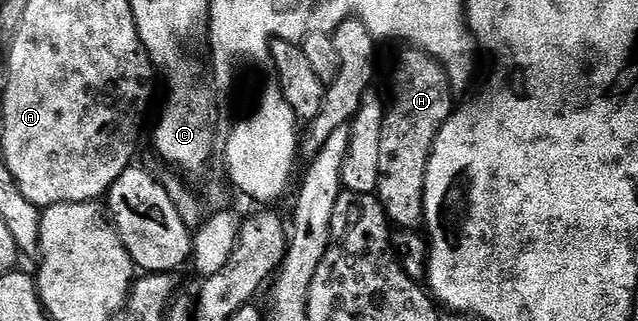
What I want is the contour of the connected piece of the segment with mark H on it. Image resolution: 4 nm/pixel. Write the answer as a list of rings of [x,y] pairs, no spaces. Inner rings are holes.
[[[406,48],[403,51],[402,59],[394,70],[394,103],[391,104],[386,118],[381,119],[380,184],[377,196],[395,227],[417,231],[426,216],[426,169],[430,163],[430,154],[434,150],[434,141],[440,128],[450,119],[455,109],[456,101],[450,95],[451,75],[447,74],[440,62],[429,58],[423,50]]]

